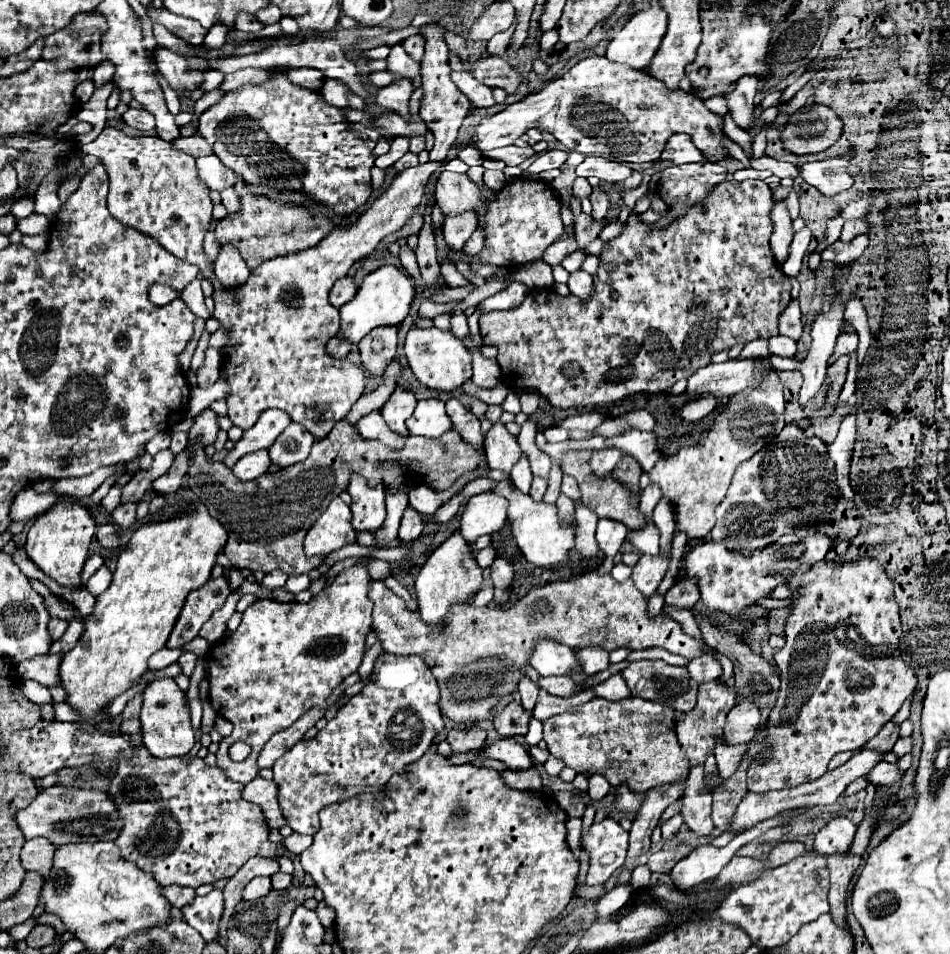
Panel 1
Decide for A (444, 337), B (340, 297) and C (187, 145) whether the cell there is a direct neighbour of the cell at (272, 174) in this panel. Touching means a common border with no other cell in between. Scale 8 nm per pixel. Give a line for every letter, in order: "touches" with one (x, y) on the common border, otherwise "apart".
A: apart
B: apart
C: touches (206, 141)

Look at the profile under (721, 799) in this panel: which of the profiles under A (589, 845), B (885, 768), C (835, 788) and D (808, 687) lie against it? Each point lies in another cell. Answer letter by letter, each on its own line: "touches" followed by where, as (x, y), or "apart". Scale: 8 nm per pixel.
A: apart
B: apart
C: touches (736, 809)
D: touches (747, 779)

